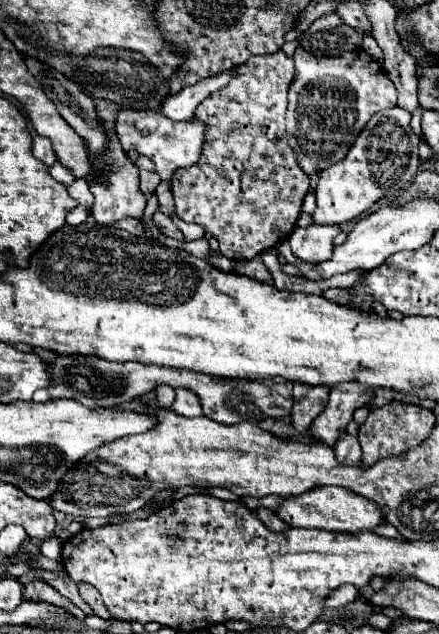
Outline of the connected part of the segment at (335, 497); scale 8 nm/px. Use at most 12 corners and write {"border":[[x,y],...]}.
{"border":[[339,486],[289,496],[289,526],[359,534],[385,524],[375,502]]}

